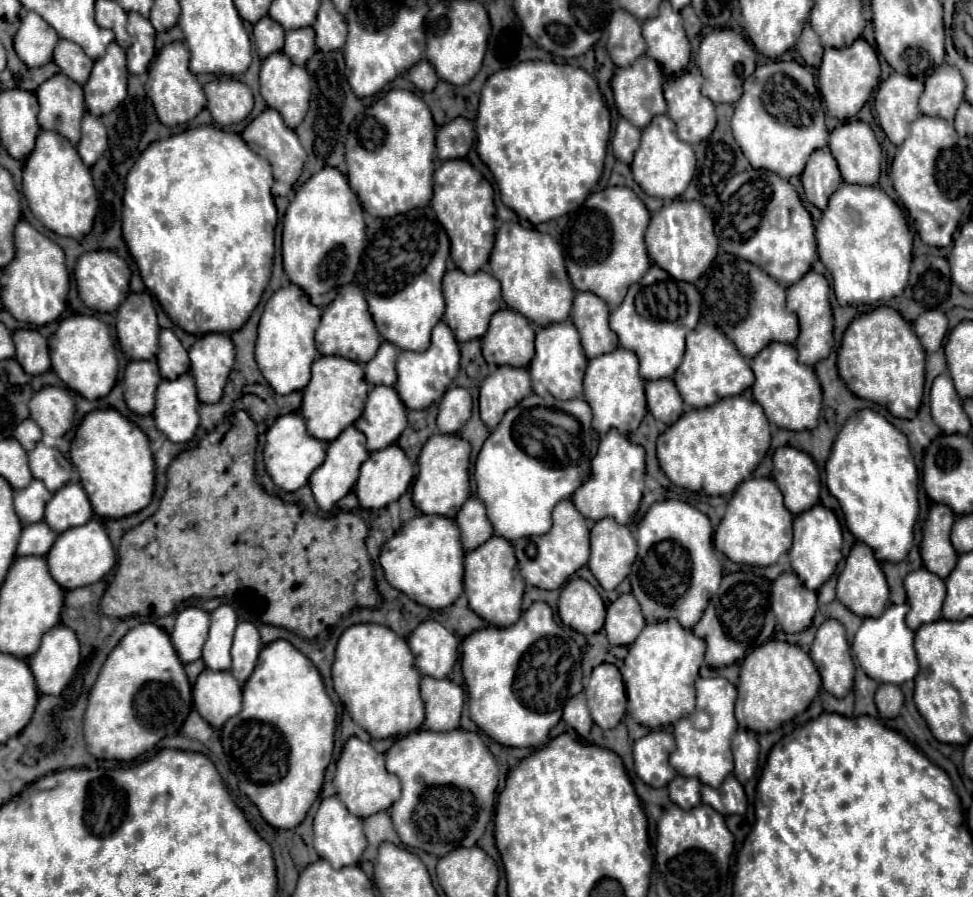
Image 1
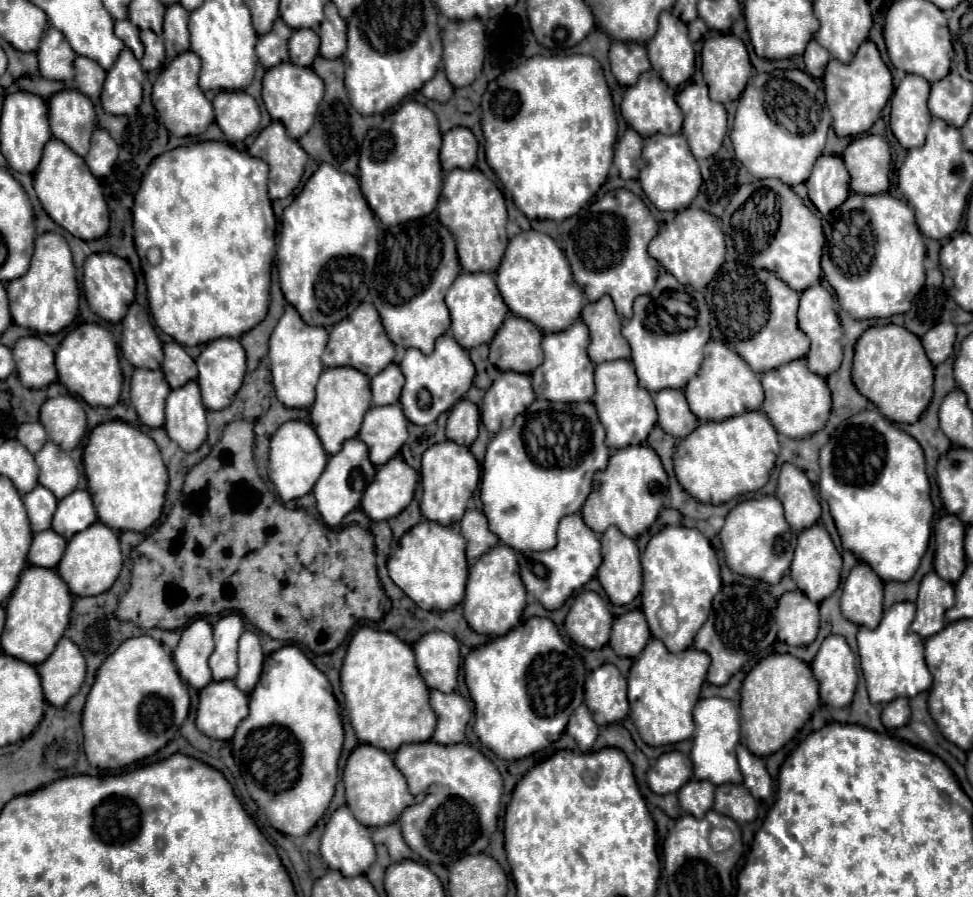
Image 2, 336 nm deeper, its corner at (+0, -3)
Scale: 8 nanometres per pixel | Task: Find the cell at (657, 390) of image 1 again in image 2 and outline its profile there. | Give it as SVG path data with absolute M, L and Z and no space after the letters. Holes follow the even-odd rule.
M661 390L655 394L655 406L659 420L657 424L673 438L685 438L697 428L697 416L687 406L683 390Z

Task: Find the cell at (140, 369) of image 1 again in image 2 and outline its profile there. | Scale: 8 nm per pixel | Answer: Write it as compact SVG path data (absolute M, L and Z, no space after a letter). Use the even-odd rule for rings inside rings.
M137 368L131 378L131 402L145 426L161 428L165 424L165 400L171 388L161 370Z

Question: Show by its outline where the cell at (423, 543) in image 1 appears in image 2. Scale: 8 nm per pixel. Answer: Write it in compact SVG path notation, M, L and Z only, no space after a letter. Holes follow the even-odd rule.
M429 520L419 522L403 534L399 548L389 556L387 568L391 580L419 606L431 612L449 610L461 604L467 584L467 540L451 528L433 524Z

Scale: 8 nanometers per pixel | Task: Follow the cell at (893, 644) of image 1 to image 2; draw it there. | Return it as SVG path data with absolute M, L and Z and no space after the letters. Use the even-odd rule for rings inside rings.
M899 602L899 604L893 604L883 614L883 620L875 630L859 628L859 634L857 634L859 662L867 682L869 698L873 704L887 704L889 700L895 700L899 696L913 698L919 692L929 690L933 684L931 672L927 670L925 658L923 658L925 640L915 632L911 632L913 616L915 616L915 604Z

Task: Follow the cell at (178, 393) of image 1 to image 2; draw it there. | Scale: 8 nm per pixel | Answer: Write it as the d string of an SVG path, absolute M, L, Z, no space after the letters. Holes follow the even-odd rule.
M189 382L177 390L171 390L165 414L167 420L163 428L185 452L195 452L207 440L207 410L201 402L197 382Z

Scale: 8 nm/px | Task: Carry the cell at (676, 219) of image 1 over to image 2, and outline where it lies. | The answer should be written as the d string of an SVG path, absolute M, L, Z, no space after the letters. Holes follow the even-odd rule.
M687 208L685 212L679 212L673 222L661 226L659 234L649 244L649 256L673 274L679 284L703 290L725 262L725 236L713 214L699 208Z

